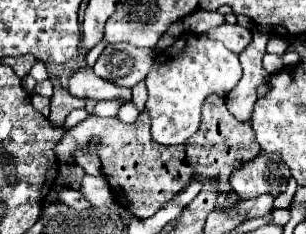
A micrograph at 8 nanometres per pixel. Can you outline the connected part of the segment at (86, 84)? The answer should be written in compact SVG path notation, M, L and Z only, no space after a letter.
M82 66L76 72L72 72L68 80L68 92L76 98L92 98L92 100L108 100L108 98L122 98L124 102L130 100L132 92L126 88L118 88L116 84L110 84L102 78L98 78L92 68Z

